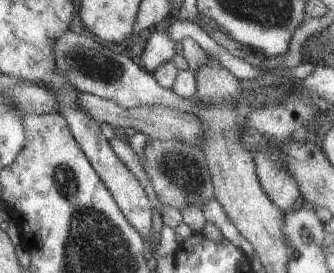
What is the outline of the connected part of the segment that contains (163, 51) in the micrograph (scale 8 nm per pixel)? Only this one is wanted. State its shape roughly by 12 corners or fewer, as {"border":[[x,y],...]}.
{"border":[[149,31],[139,55],[142,69],[152,73],[174,54],[166,32]]}

